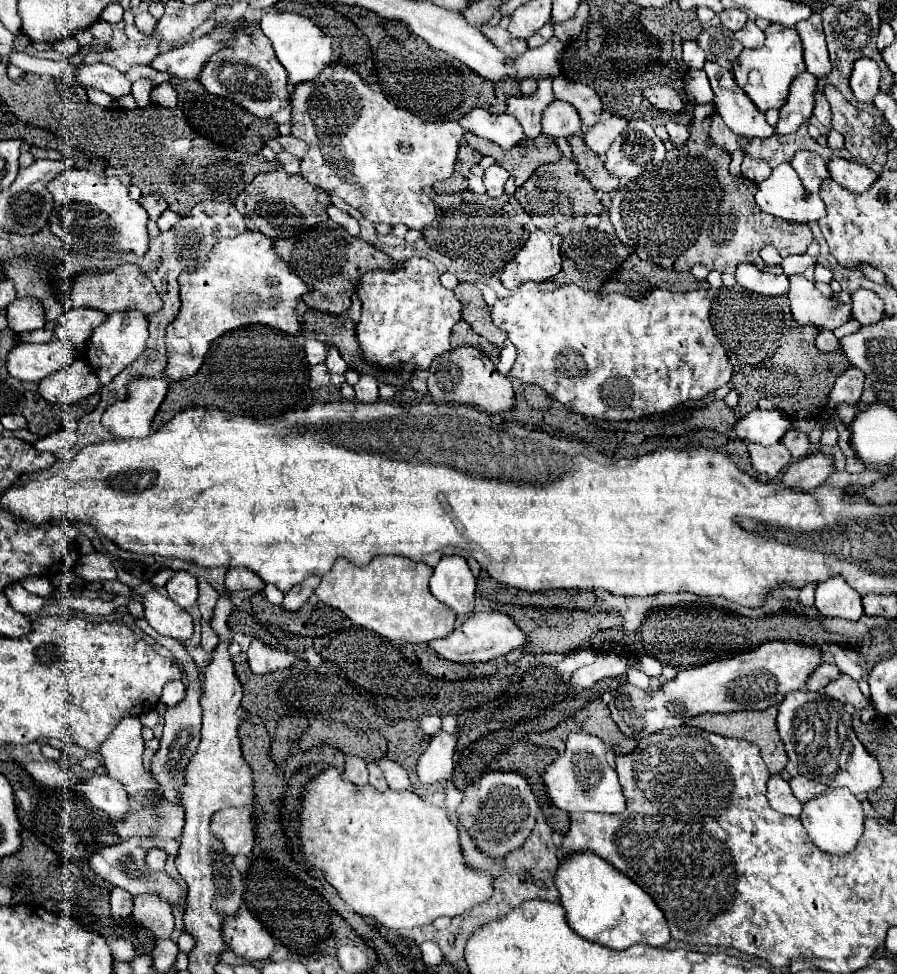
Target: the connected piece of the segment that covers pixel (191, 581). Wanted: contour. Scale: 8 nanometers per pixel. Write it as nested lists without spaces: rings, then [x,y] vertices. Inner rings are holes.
[[[174,571],[174,575],[168,579],[168,583],[164,587],[168,591],[168,597],[172,601],[176,601],[178,605],[182,605],[184,609],[194,605],[196,599],[198,599],[196,577],[192,577],[186,571]]]

